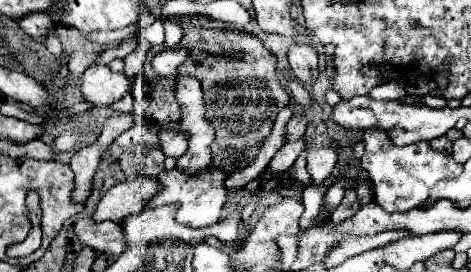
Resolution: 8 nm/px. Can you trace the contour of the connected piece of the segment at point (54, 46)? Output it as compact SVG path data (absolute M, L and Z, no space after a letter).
M56 29L50 30L50 33L48 34L48 37L46 39L46 48L55 56L60 57L62 54L62 45L59 41Z

